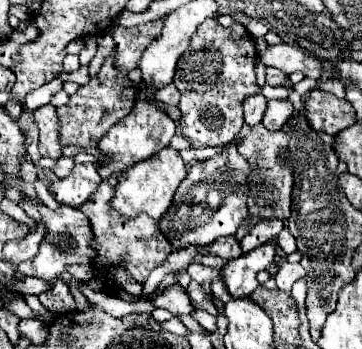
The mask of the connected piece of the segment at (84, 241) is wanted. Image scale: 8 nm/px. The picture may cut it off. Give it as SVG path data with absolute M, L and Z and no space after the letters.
M23 201L19 205L23 207L23 211L31 219L37 219L37 221L41 221L41 223L47 225L47 231L43 235L43 241L39 243L37 255L31 261L23 261L23 265L17 265L19 271L23 271L25 275L31 275L31 277L39 277L43 281L55 283L59 279L59 275L63 271L67 271L69 265L73 265L73 263L93 263L93 259L97 255L95 253L95 237L91 233L89 219L79 209L61 205L59 209L51 211L45 205L31 205L27 201Z

